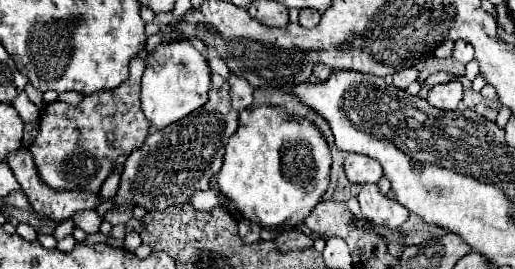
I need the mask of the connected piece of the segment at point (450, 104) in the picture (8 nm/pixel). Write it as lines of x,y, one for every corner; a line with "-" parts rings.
449,81
449,83
443,83
443,85
435,85
429,91
427,103
431,107
437,107
437,109
457,109
457,105
461,101
461,95
463,95
461,83
459,81

